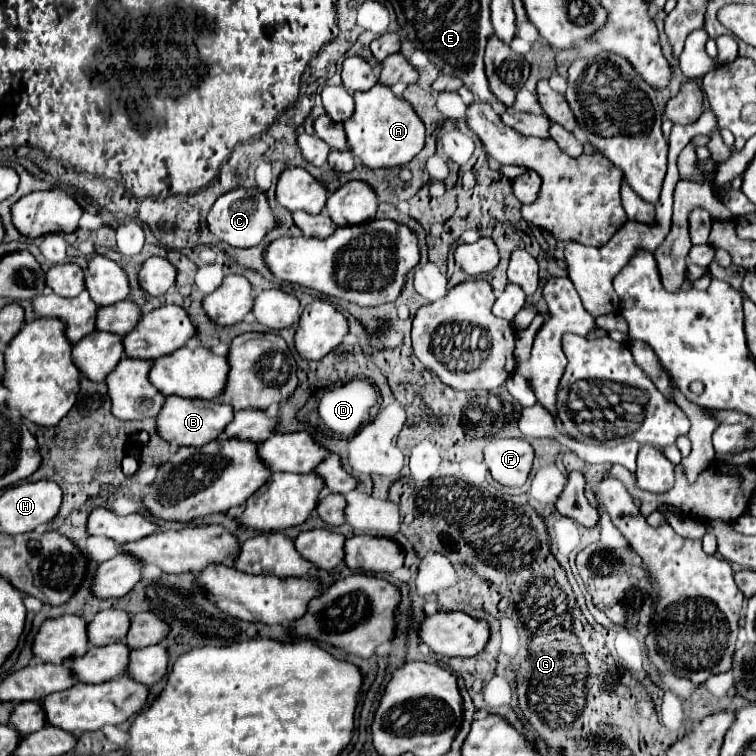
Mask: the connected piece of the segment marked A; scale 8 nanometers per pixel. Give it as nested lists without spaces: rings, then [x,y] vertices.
[[[379,83],[371,91],[355,95],[355,115],[345,121],[345,135],[351,153],[369,169],[407,165],[425,145],[425,125],[413,107]]]

